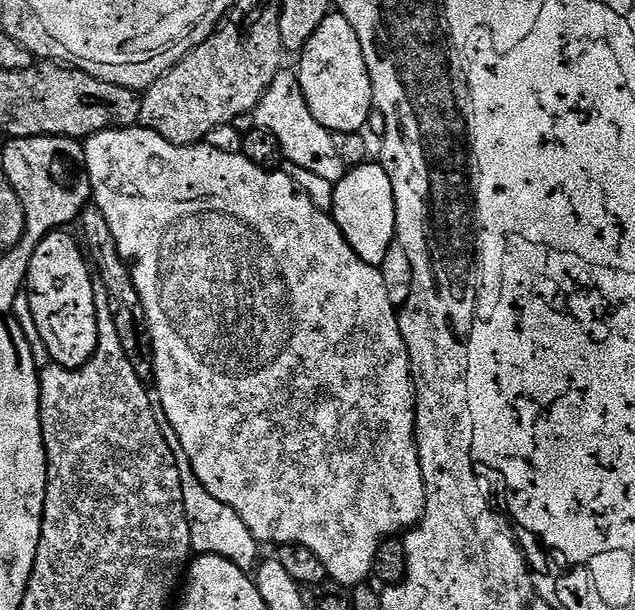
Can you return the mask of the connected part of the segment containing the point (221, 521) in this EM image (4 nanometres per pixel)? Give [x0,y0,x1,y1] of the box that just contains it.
[154,410,258,569]

